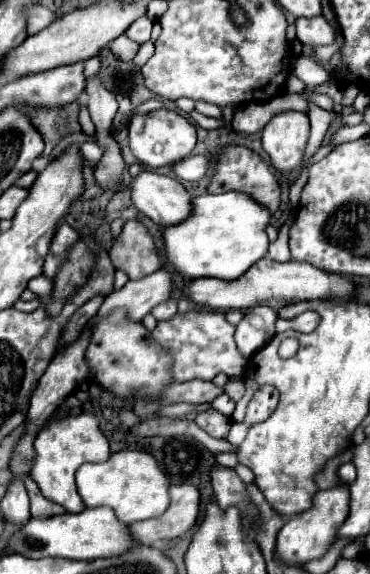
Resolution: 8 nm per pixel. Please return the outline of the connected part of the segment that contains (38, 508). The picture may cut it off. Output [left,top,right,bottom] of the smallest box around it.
[24,475,66,519]

